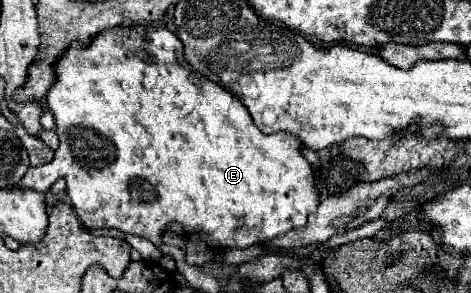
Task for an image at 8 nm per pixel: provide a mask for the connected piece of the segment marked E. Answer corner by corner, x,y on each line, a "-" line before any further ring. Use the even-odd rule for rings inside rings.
136,24
130,28
112,28
110,32
100,32
96,40
88,48
72,46
68,52
60,56
56,62
56,82
48,92
48,108
54,114
56,120
56,134
60,138
60,146
54,152
54,160
44,166
30,166
24,178
20,180
20,188
32,188
38,192
46,192
52,182
58,178
66,178
68,182
68,196
72,200
72,206
76,208
76,214
80,216
82,224
86,228
116,228
124,234
136,234
142,238
148,238
155,246
162,244
162,235
168,224
178,222
182,224
184,232
194,242
204,242
206,246
220,250
220,248
248,248
266,240
272,240
288,230
299,229
306,224
306,218
310,212
314,212
320,204
320,194
316,192
316,184
312,184
312,166
302,156
302,142
300,138
292,136
290,132
276,132
276,134
262,134
244,104
236,96
232,96
228,90
224,90
220,84
214,84
206,80
204,76
198,76
188,68
188,64
182,60
182,42
176,34
162,26
150,26
150,24

